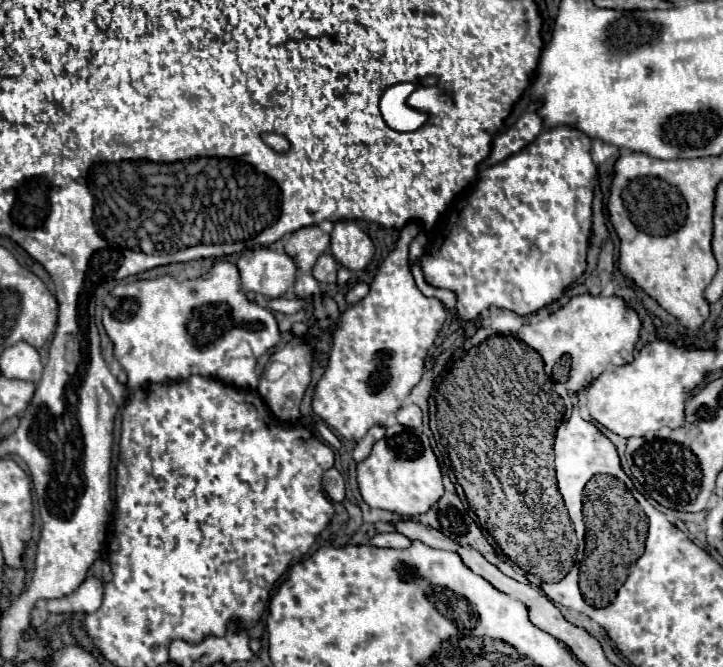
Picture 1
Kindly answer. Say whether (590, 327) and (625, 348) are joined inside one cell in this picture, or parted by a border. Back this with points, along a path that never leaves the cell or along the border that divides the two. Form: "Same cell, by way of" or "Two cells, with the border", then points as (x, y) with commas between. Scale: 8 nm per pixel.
Same cell, by way of (606, 327)

